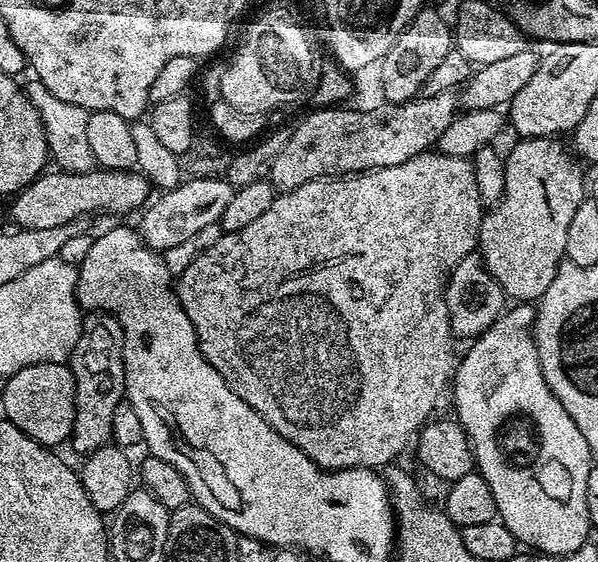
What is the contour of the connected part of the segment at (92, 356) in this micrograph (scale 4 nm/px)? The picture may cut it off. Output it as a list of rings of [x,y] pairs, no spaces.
[[[91,311],[83,318],[83,330],[77,339],[77,347],[73,347],[69,368],[75,380],[75,418],[69,438],[69,445],[86,455],[97,451],[97,447],[108,444],[111,441],[113,431],[113,410],[117,403],[124,400],[125,370],[123,369],[123,328],[116,317],[102,311]]]

